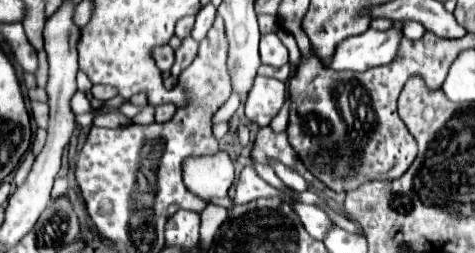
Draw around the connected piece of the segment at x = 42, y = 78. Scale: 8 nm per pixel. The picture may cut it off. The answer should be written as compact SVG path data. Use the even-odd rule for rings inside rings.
M44 49L37 52L38 56L38 69L35 74L36 82L39 87L46 88L48 81L49 65L47 55Z

